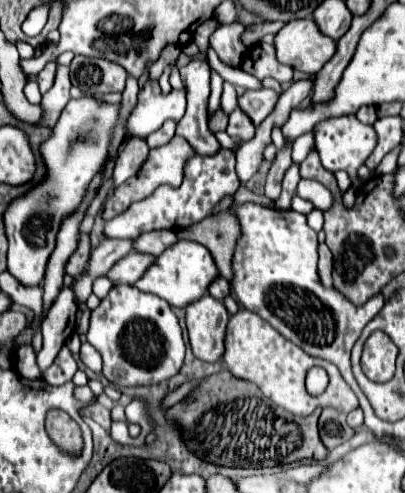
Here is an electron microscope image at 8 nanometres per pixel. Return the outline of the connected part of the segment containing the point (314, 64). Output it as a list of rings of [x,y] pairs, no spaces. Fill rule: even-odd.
[[[304,18],[284,24],[274,36],[274,48],[280,64],[314,76],[334,56],[336,42],[322,36],[312,18]]]

